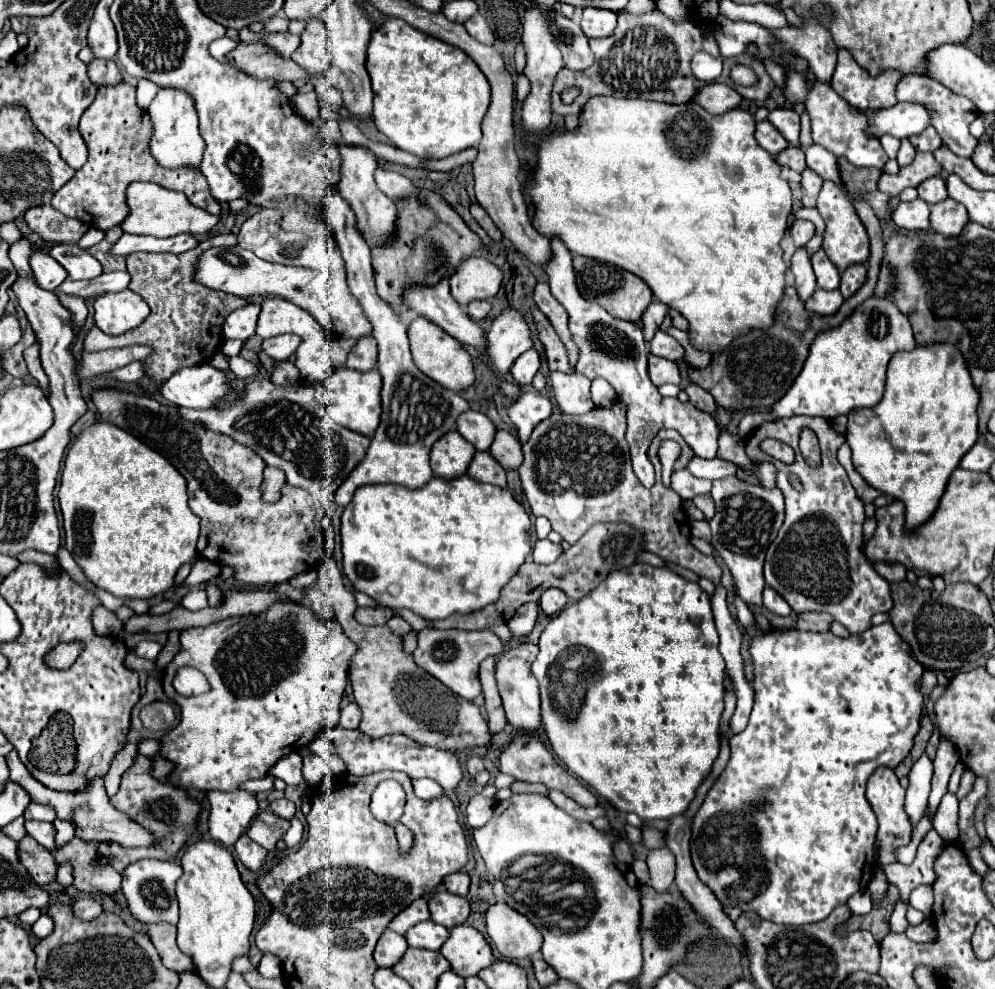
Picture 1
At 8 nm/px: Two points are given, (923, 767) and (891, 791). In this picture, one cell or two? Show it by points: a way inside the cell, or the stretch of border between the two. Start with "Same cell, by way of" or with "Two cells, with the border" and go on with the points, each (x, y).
Two cells, with the border (906, 790), (904, 808), (907, 812), (907, 815), (909, 816), (909, 819), (911, 820), (911, 823), (914, 826)

